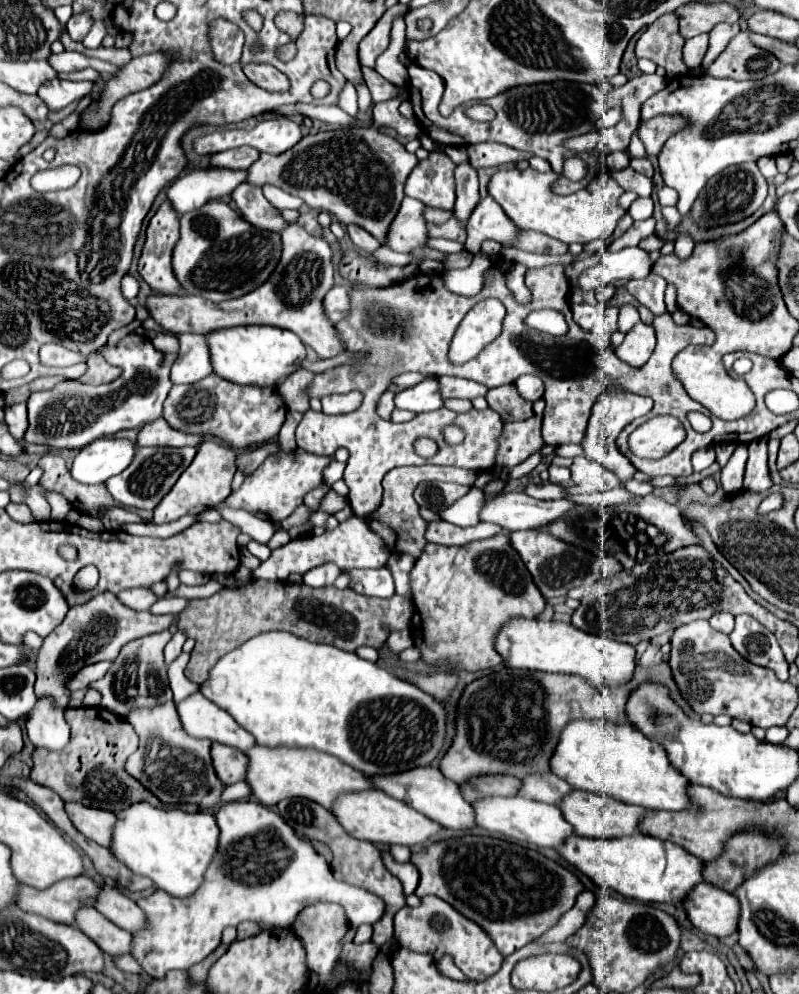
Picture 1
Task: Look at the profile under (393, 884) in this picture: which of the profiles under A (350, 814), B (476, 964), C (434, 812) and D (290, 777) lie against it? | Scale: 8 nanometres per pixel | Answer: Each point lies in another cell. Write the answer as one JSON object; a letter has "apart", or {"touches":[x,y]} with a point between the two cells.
{"A":{"touches":[350,833]},"B":{"touches":[393,920]},"C":"apart","D":{"touches":[306,799]}}

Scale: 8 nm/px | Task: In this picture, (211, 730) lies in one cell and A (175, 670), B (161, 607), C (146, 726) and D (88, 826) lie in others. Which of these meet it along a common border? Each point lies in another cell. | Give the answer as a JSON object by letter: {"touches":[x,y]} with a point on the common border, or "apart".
{"A":{"touches":[186,696]},"B":"apart","C":{"touches":[184,728]},"D":"apart"}

